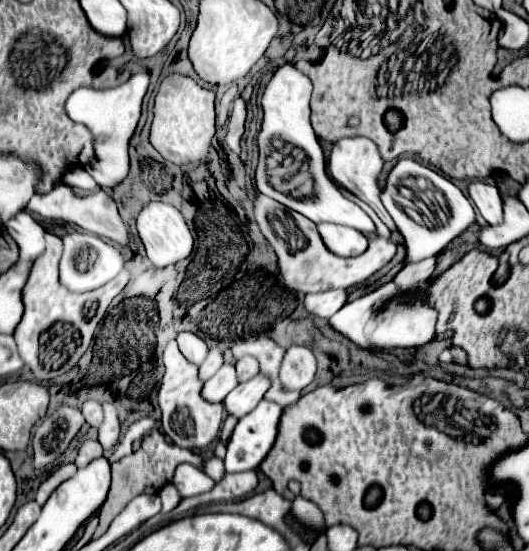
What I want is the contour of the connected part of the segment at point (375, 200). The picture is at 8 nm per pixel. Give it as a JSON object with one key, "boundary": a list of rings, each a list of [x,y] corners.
{"boundary":[[[344,137],[344,139],[336,141],[334,147],[332,147],[332,153],[330,153],[330,159],[328,159],[328,171],[330,171],[332,179],[338,185],[342,185],[344,189],[348,189],[352,195],[356,195],[358,199],[362,199],[364,203],[368,203],[376,211],[376,215],[390,229],[396,229],[394,221],[390,219],[390,215],[386,213],[386,209],[382,207],[382,201],[380,201],[378,175],[382,171],[382,165],[384,165],[384,159],[380,157],[380,151],[378,151],[376,143],[370,141],[370,139],[366,139],[366,137]]]}

